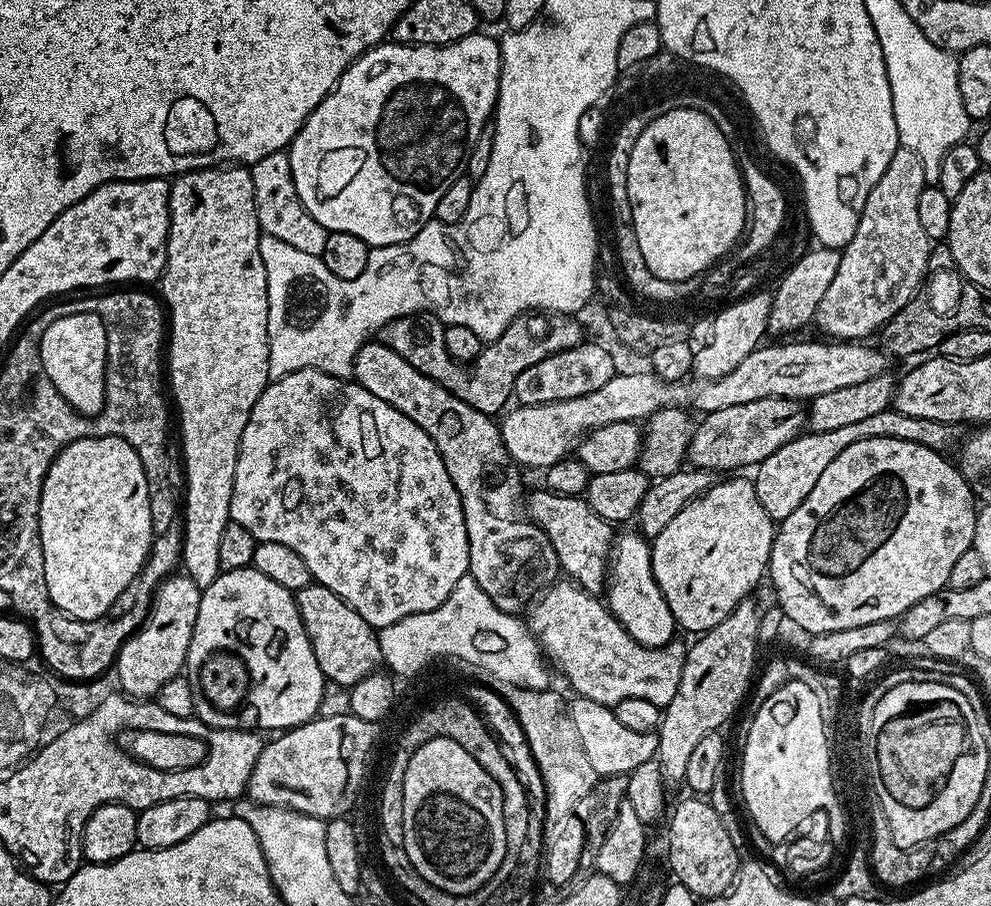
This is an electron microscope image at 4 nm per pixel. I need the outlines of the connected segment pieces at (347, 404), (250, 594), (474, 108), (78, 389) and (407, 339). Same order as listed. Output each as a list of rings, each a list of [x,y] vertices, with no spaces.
[[[318,368],[298,370],[280,380],[272,380],[258,398],[246,422],[246,430],[242,430],[240,453],[234,470],[234,490],[230,498],[230,520],[231,523],[250,530],[250,534],[254,534],[258,542],[282,542],[282,546],[290,546],[290,550],[294,550],[294,554],[299,554],[302,562],[310,566],[310,574],[315,583],[326,586],[326,590],[334,590],[338,598],[345,600],[354,611],[362,614],[371,628],[377,630],[410,614],[422,614],[442,606],[450,590],[458,586],[462,577],[469,575],[466,518],[462,502],[458,498],[454,482],[450,482],[450,474],[446,474],[446,466],[434,442],[430,442],[430,434],[410,422],[406,414],[382,402],[382,398],[374,398],[374,394],[370,394],[370,390],[366,390],[361,384],[348,378],[331,376]]]
[[[250,566],[239,568],[238,570],[230,570],[229,572],[221,572],[211,586],[201,591],[198,618],[194,622],[192,637],[190,638],[186,675],[196,699],[195,719],[207,724],[209,729],[238,728],[241,730],[265,730],[264,728],[276,728],[272,730],[287,730],[296,728],[308,720],[316,719],[326,687],[324,675],[318,666],[318,658],[314,658],[314,650],[310,646],[310,638],[306,634],[306,626],[298,614],[294,593],[286,590],[286,586],[278,586],[278,582],[266,578],[266,574],[258,574],[258,570],[254,570]]]
[[[483,31],[471,32],[466,38],[449,44],[398,44],[385,42],[377,44],[368,52],[362,53],[351,66],[342,74],[342,78],[335,88],[328,93],[318,107],[313,110],[298,134],[288,145],[286,151],[290,158],[290,174],[294,174],[294,190],[298,190],[298,198],[302,198],[302,206],[314,218],[314,222],[321,224],[327,232],[345,232],[354,234],[354,238],[362,238],[372,248],[385,248],[391,244],[405,244],[424,224],[429,223],[436,215],[438,198],[446,194],[449,186],[465,175],[467,160],[474,150],[478,136],[493,119],[496,111],[496,99],[500,89],[500,71],[502,58],[500,57],[500,42],[494,35],[483,36]]]
[[[79,312],[55,320],[40,339],[40,367],[74,411],[82,416],[97,416],[104,408],[104,381],[108,374],[104,319],[97,312]]]
[[[428,312],[415,316],[399,316],[398,319],[390,321],[380,329],[378,340],[390,350],[394,350],[394,354],[402,354],[402,358],[406,358],[406,362],[410,362],[414,370],[438,382],[438,386],[454,394],[454,398],[462,398],[466,406],[474,406],[474,410],[495,417],[509,407],[514,396],[516,379],[518,374],[522,374],[522,370],[534,366],[534,362],[542,362],[542,358],[550,354],[570,350],[585,343],[584,328],[576,320],[579,319],[575,315],[563,312],[524,312],[513,318],[510,326],[502,330],[497,340],[491,341],[492,352],[483,350],[468,363],[460,363],[447,353],[443,342],[445,325]]]

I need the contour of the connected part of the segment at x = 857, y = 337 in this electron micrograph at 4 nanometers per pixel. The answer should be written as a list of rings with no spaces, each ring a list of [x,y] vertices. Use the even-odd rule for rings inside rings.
[[[901,147],[890,158],[890,166],[886,166],[886,174],[878,178],[874,190],[866,198],[866,206],[860,215],[858,230],[854,230],[854,238],[840,252],[838,274],[834,274],[834,282],[830,282],[822,302],[818,302],[818,310],[814,321],[815,327],[825,332],[825,337],[835,338],[840,342],[860,342],[873,332],[879,333],[906,302],[910,302],[916,294],[928,272],[928,255],[934,244],[926,231],[922,230],[918,219],[918,196],[922,194],[926,183],[923,164],[913,150]]]

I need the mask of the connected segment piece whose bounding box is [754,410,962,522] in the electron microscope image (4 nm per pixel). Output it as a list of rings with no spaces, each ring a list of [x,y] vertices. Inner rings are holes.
[[[889,410],[882,414],[874,414],[866,418],[863,422],[854,422],[854,426],[842,426],[839,430],[826,430],[825,432],[805,431],[803,434],[795,436],[786,446],[774,450],[770,458],[766,458],[762,463],[755,465],[754,483],[758,502],[762,502],[762,510],[773,522],[779,522],[790,518],[798,506],[814,490],[818,478],[822,478],[822,473],[826,471],[826,466],[846,450],[846,446],[854,446],[856,440],[866,438],[898,438],[906,442],[918,442],[928,448],[937,450],[955,449],[961,443],[961,425],[947,424],[946,422],[934,422],[930,418],[910,418],[910,414],[902,414],[895,410]]]

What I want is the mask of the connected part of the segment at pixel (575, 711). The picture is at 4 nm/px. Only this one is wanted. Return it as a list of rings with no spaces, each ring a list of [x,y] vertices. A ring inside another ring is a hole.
[[[576,696],[571,701],[570,711],[574,730],[578,730],[578,738],[582,738],[582,750],[586,750],[586,758],[590,766],[594,766],[597,777],[627,777],[629,772],[638,770],[642,762],[650,762],[657,755],[657,733],[630,730],[625,724],[618,722],[615,711],[609,705],[590,702],[590,698],[585,696]]]

